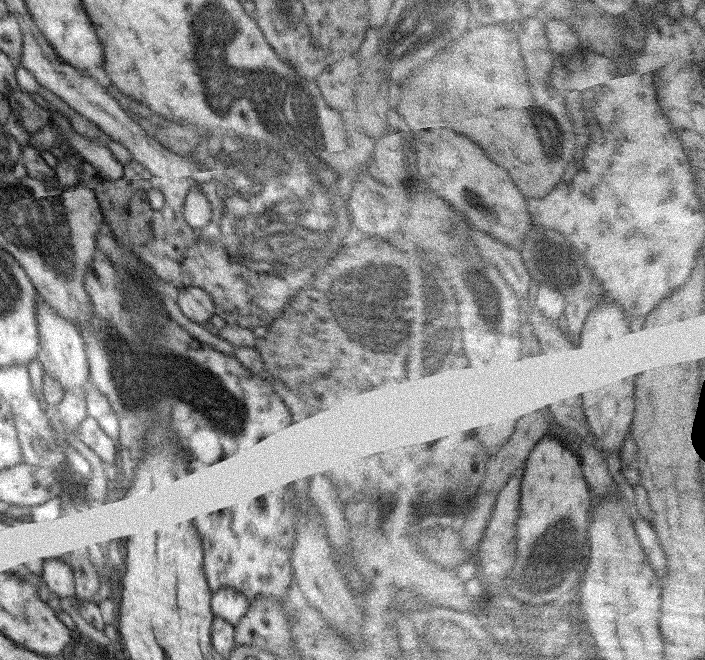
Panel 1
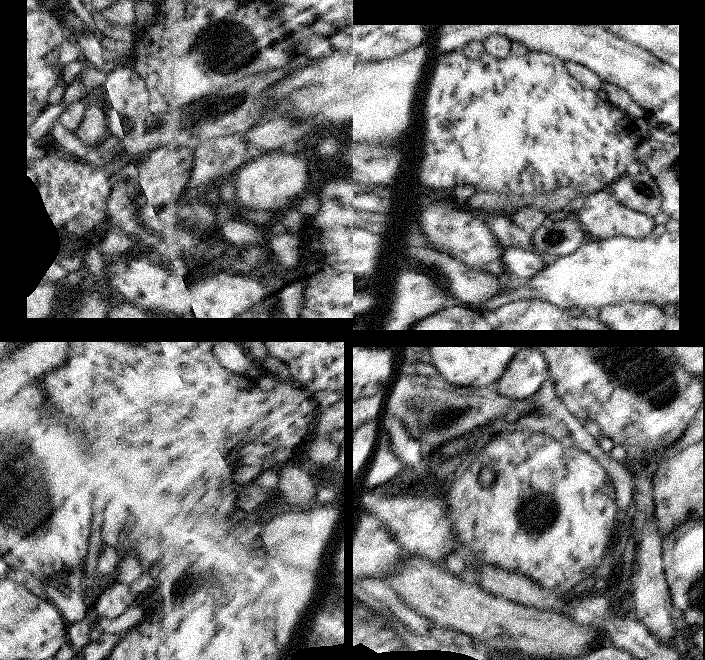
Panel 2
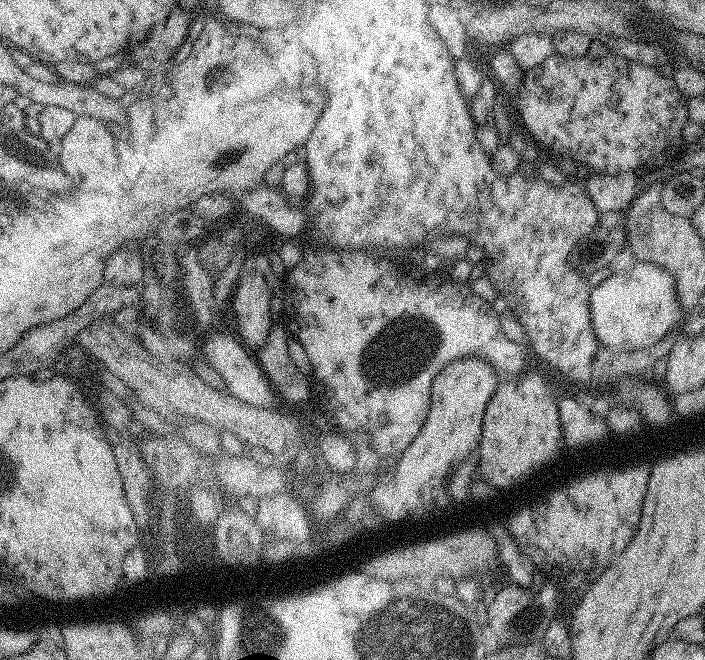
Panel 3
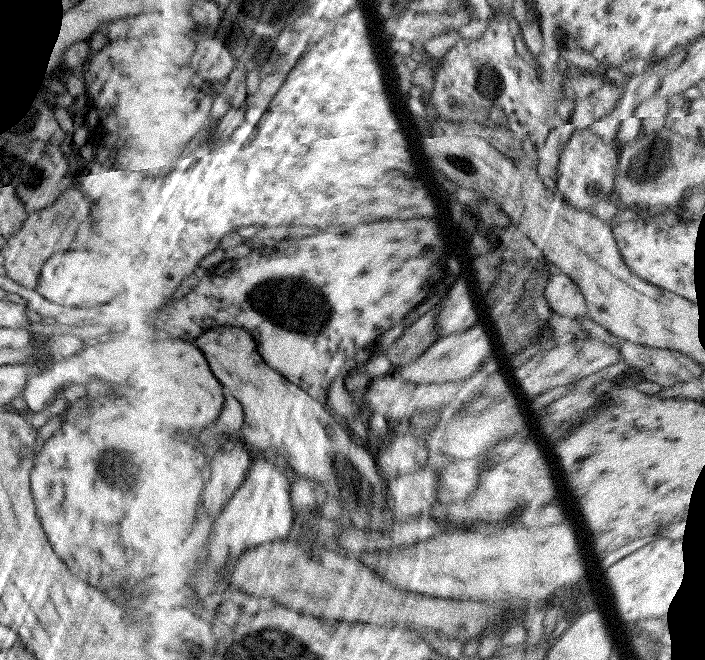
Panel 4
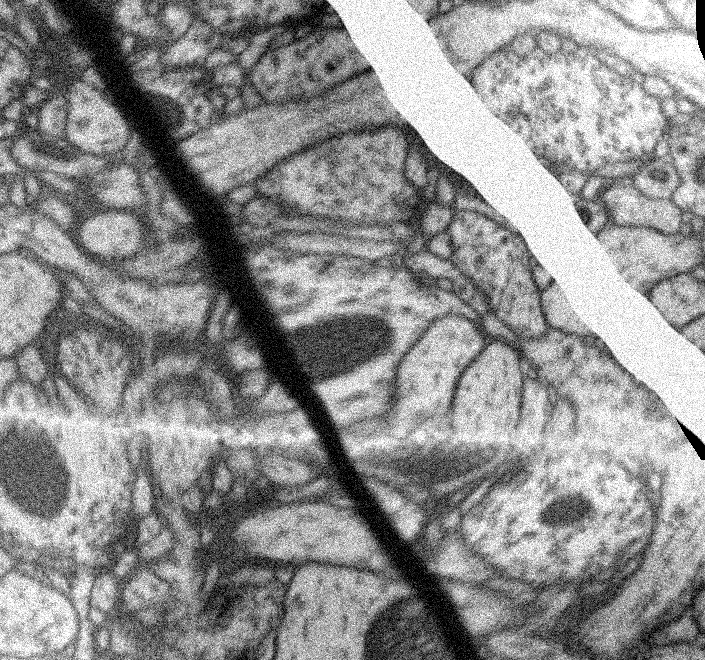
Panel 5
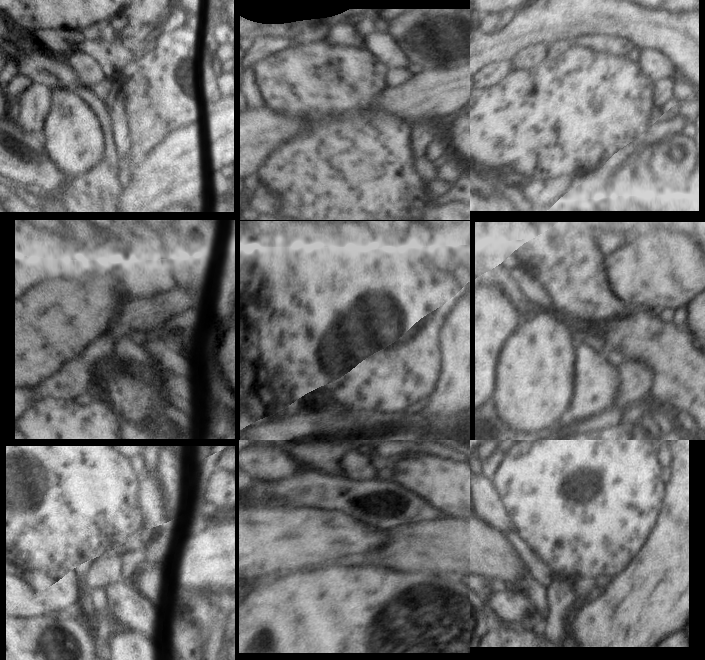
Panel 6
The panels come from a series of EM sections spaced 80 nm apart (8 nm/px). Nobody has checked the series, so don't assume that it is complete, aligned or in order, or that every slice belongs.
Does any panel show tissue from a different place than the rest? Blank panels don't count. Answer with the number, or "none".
1

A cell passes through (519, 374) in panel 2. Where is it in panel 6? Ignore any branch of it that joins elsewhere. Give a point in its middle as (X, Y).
(598, 382)

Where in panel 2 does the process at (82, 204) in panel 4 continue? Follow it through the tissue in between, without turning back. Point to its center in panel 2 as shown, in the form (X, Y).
(605, 216)

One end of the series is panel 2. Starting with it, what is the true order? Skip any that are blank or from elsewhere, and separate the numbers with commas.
2, 5, 6, 3, 4

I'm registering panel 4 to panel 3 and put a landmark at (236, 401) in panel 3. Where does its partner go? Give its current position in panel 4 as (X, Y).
(461, 380)

